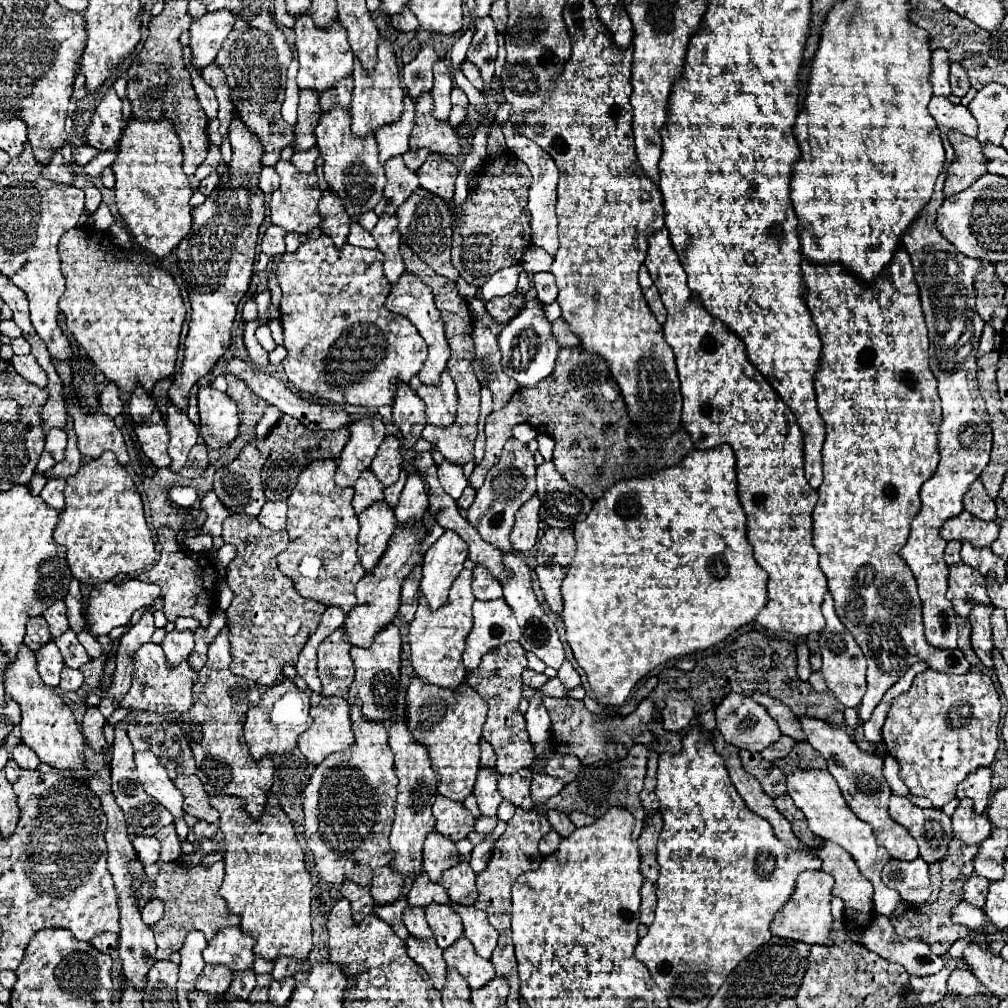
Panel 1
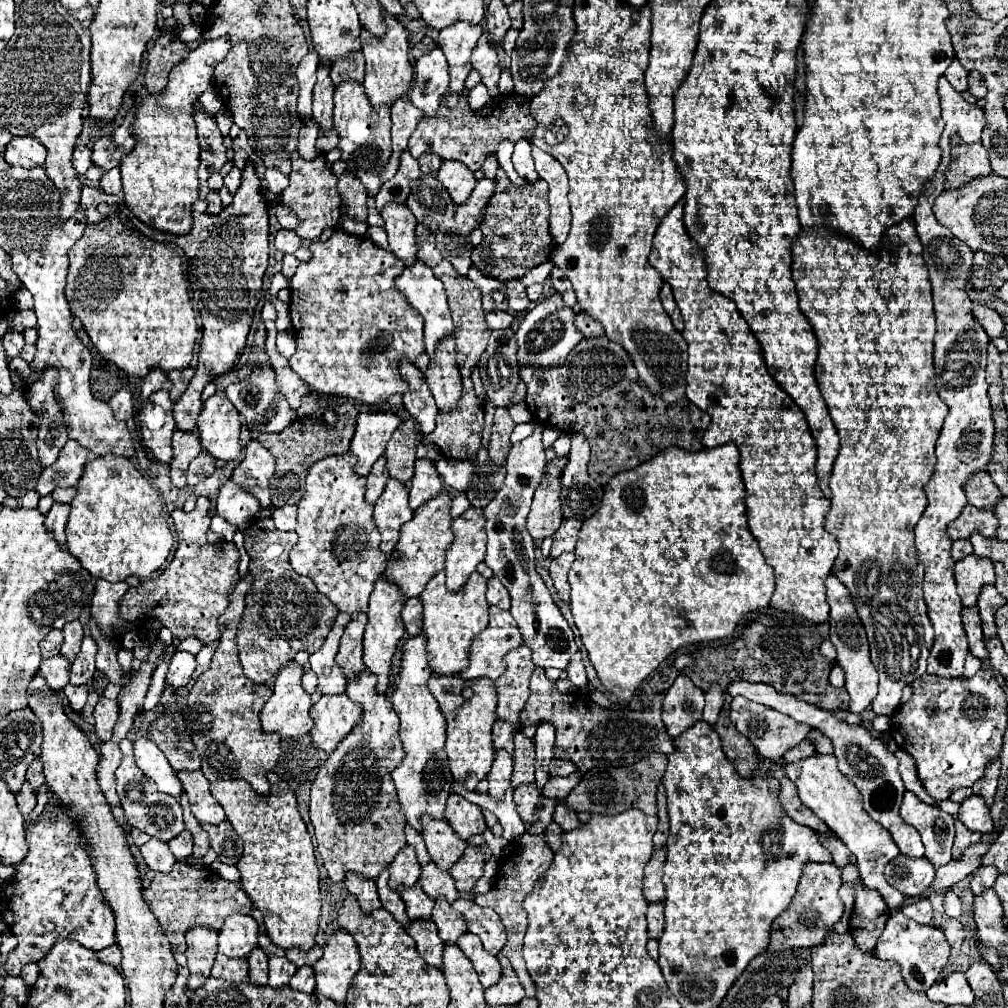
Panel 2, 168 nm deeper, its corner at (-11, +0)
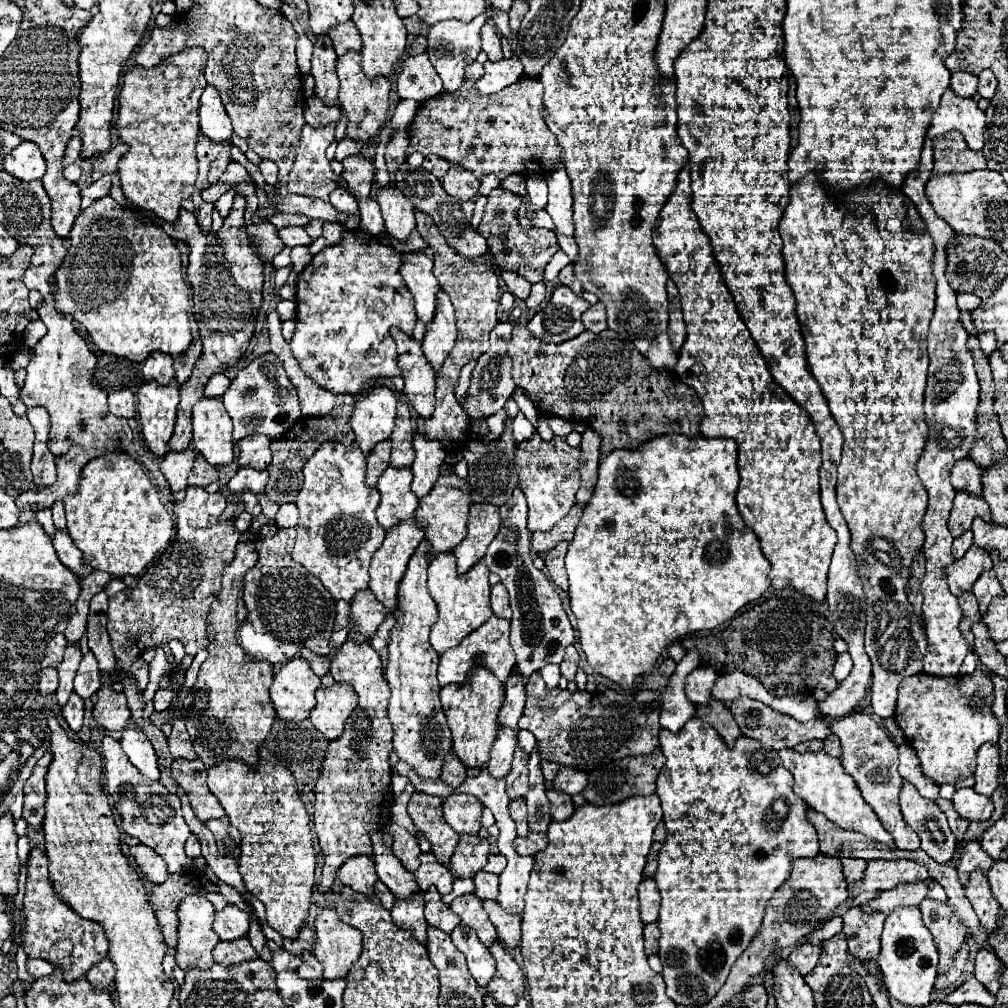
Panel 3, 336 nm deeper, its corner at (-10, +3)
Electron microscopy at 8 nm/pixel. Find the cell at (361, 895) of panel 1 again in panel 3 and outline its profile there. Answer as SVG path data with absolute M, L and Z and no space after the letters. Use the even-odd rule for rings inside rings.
M365 855L351 857L341 865L341 869L337 871L337 877L343 885L355 889L357 893L373 897L373 885L377 881L377 873L371 857L365 857Z

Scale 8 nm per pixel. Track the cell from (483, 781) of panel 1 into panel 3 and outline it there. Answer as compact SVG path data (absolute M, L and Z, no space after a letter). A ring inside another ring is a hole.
M501 727L497 739L493 741L491 759L489 759L489 773L493 777L501 779L511 771L515 749L517 749L517 729Z

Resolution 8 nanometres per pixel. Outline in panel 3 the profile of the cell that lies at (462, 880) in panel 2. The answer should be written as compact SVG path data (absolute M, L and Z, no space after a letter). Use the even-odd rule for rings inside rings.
M461 835L451 857L451 873L453 877L473 877L487 865L489 857L489 841L481 839L479 835Z

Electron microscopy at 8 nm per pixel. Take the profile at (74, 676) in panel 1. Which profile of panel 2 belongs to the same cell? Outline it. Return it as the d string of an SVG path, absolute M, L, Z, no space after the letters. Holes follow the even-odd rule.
M68 684L68 686L64 688L64 694L68 696L70 706L72 706L76 712L80 712L80 710L84 708L84 704L86 704L88 688L86 688L86 684L84 684L84 686L72 686L72 684Z

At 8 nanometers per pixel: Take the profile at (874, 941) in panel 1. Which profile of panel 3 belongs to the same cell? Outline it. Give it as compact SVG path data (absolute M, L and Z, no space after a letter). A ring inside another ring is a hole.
M899 907L885 919L885 929L881 935L881 953L877 963L895 1001L903 1005L929 1005L929 997L937 977L937 959L939 955L933 943L933 935L923 925L919 907Z

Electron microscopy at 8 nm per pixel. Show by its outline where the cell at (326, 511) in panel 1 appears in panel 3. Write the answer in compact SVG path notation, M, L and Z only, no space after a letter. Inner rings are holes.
M329 441L323 443L303 467L305 483L295 501L295 505L299 507L299 523L295 527L297 539L291 557L307 571L311 571L319 581L323 581L323 587L333 595L333 599L351 601L357 591L369 587L369 563L373 553L381 547L385 539L385 529L381 529L375 517L375 509L379 505L379 491L375 487L365 485L365 465L365 455L355 443L345 447L341 443Z

